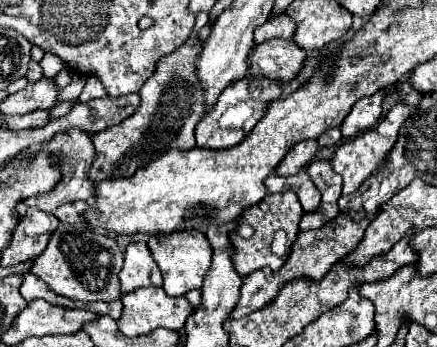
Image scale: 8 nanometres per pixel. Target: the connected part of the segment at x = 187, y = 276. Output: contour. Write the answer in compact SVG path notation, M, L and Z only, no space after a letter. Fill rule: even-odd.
M189 229L189 231L173 231L169 235L151 235L147 245L153 253L155 263L163 273L163 289L167 295L179 297L191 289L203 287L203 277L211 265L211 247L201 231Z

